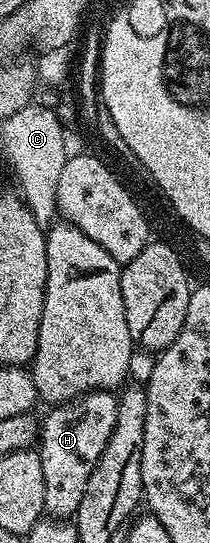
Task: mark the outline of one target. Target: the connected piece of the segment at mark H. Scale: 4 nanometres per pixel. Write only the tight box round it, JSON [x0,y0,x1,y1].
[36,389,117,519]

